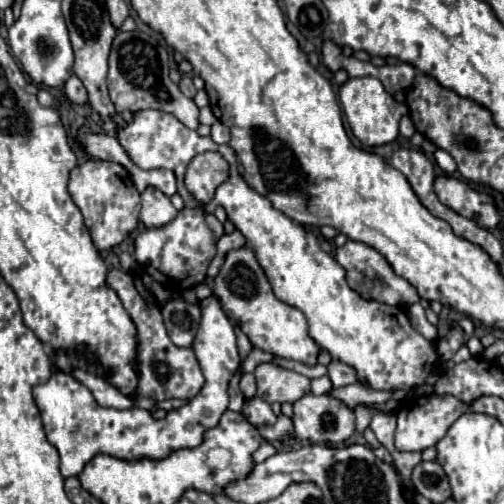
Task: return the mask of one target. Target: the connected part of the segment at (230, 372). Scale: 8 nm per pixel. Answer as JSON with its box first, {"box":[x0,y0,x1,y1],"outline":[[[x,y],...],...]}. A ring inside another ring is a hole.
{"box":[34,295,240,477],"outline":[[[212,295],[200,301],[202,321],[194,339],[194,353],[206,375],[202,391],[186,405],[168,411],[164,419],[154,419],[146,409],[110,409],[100,407],[90,389],[76,381],[72,375],[54,371],[52,377],[34,387],[34,399],[46,427],[50,443],[60,453],[60,471],[64,477],[74,477],[82,467],[98,453],[106,453],[124,461],[136,459],[164,459],[178,449],[196,449],[204,441],[204,433],[218,425],[222,413],[228,409],[228,383],[240,367],[240,355],[236,347],[236,335],[230,319],[226,317],[220,301]]]}

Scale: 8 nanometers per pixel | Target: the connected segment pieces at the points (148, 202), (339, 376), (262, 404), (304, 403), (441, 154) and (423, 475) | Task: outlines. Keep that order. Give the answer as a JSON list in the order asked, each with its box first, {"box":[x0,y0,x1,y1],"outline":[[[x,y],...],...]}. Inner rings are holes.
[{"box":[140,191,178,229],"outline":[[[144,191],[142,193],[142,211],[140,211],[140,221],[148,229],[158,229],[168,225],[178,211],[172,207],[170,199],[162,195],[160,191]]]},{"box":[328,361,360,387],"outline":[[[332,361],[328,365],[328,377],[332,379],[334,387],[342,387],[342,385],[350,385],[350,383],[360,383],[356,369],[342,363],[342,361]]]},{"box":[244,397,276,425],"outline":[[[254,397],[250,401],[244,403],[244,417],[252,423],[252,425],[274,425],[276,423],[276,415],[270,409],[270,403]]]},{"box":[294,395,354,445],"outline":[[[304,395],[294,403],[294,431],[298,441],[342,445],[354,433],[354,411],[328,395]]]},{"box":[435,149,456,175],"outline":[[[437,149],[435,160],[438,167],[442,169],[444,173],[448,173],[448,175],[454,175],[454,173],[456,173],[456,163],[454,163],[454,159],[452,159],[446,151]]]},{"box":[412,461,450,503],"outline":[[[422,461],[414,467],[412,471],[412,485],[414,489],[430,499],[432,503],[442,503],[446,501],[450,493],[450,483],[444,473],[444,469],[436,461]]]}]

